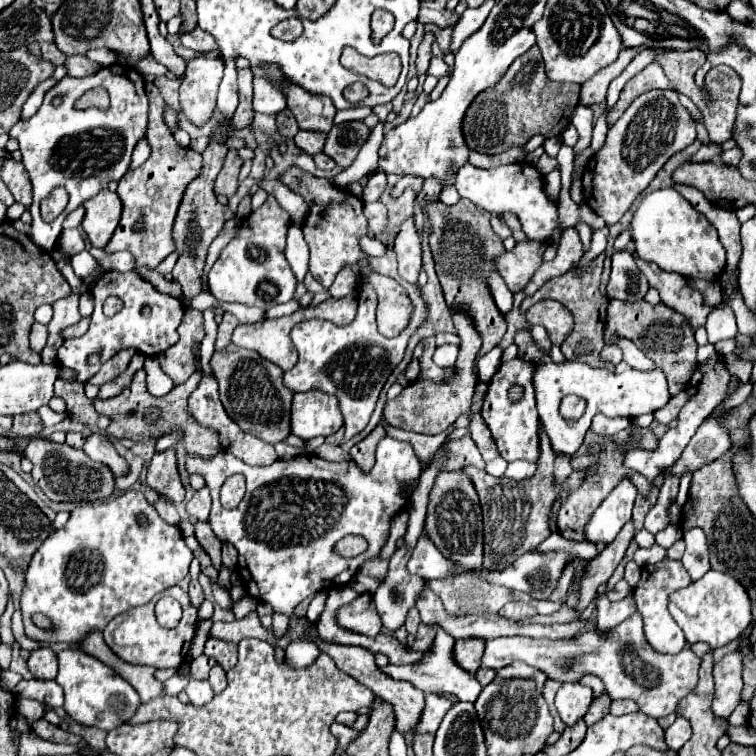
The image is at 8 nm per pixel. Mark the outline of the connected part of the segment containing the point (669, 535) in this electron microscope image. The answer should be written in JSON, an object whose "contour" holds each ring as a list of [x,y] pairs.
{"contour":[[[670,524],[667,528],[655,535],[655,541],[665,549],[670,548],[675,542],[682,539],[683,532],[679,525]]]}

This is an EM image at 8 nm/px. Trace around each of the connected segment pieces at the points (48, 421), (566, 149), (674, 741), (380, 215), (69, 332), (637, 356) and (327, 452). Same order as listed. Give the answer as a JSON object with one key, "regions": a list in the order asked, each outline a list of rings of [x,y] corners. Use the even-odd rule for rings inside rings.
{"regions":[[[[42,406],[42,408],[38,410],[38,414],[40,414],[40,420],[42,420],[42,424],[44,424],[44,426],[58,424],[58,422],[60,422],[60,420],[64,420],[64,416],[66,416],[66,414],[56,414],[56,412],[52,412],[52,410],[50,410],[50,406]]],[[[562,144],[556,160],[560,164],[560,172],[562,172],[562,184],[572,184],[572,158],[574,158],[574,150],[566,144]]],[[[678,716],[676,722],[674,722],[670,728],[666,728],[666,742],[668,742],[668,746],[670,746],[672,750],[680,750],[680,748],[688,742],[690,734],[692,734],[690,722],[688,722],[686,718]]],[[[372,202],[364,204],[364,216],[368,218],[370,232],[374,236],[380,236],[382,230],[388,226],[388,208],[382,202]]],[[[82,318],[78,324],[68,326],[68,328],[64,330],[64,338],[76,338],[76,336],[82,336],[82,334],[88,330],[88,324],[90,324],[90,318]]],[[[616,338],[614,346],[618,346],[624,352],[624,362],[630,364],[632,368],[638,368],[638,370],[650,370],[650,368],[654,368],[650,358],[646,358],[644,352],[640,352],[634,342],[624,340],[624,338]]],[[[327,443],[322,444],[315,452],[317,456],[328,461],[340,462],[342,460],[353,460],[349,452],[345,452],[339,446],[333,446]]]]}

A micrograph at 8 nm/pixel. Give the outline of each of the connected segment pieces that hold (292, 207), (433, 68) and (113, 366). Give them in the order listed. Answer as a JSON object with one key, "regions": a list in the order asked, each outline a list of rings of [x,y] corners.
{"regions":[[[[258,180],[252,186],[252,194],[256,194],[258,190],[264,190],[266,194],[274,196],[278,200],[278,204],[290,214],[292,224],[302,224],[304,222],[304,214],[306,214],[306,206],[304,200],[300,198],[300,194],[292,192],[288,186],[284,186],[278,180]]],[[[432,58],[432,60],[430,60],[428,74],[434,74],[436,78],[442,78],[442,76],[450,76],[452,72],[450,72],[448,64],[446,64],[442,58]]],[[[122,350],[120,354],[112,356],[108,362],[104,362],[102,368],[98,370],[98,374],[94,374],[88,382],[96,384],[96,386],[102,386],[102,384],[114,380],[116,376],[120,376],[128,368],[130,360],[132,360],[132,350]]]]}

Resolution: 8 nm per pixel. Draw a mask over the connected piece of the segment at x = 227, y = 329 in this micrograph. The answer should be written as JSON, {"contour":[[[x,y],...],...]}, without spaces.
{"contour":[[[224,312],[224,318],[218,326],[218,338],[216,338],[216,350],[222,350],[224,346],[230,344],[230,336],[234,332],[234,328],[238,326],[240,322],[230,314],[230,312]]]}

